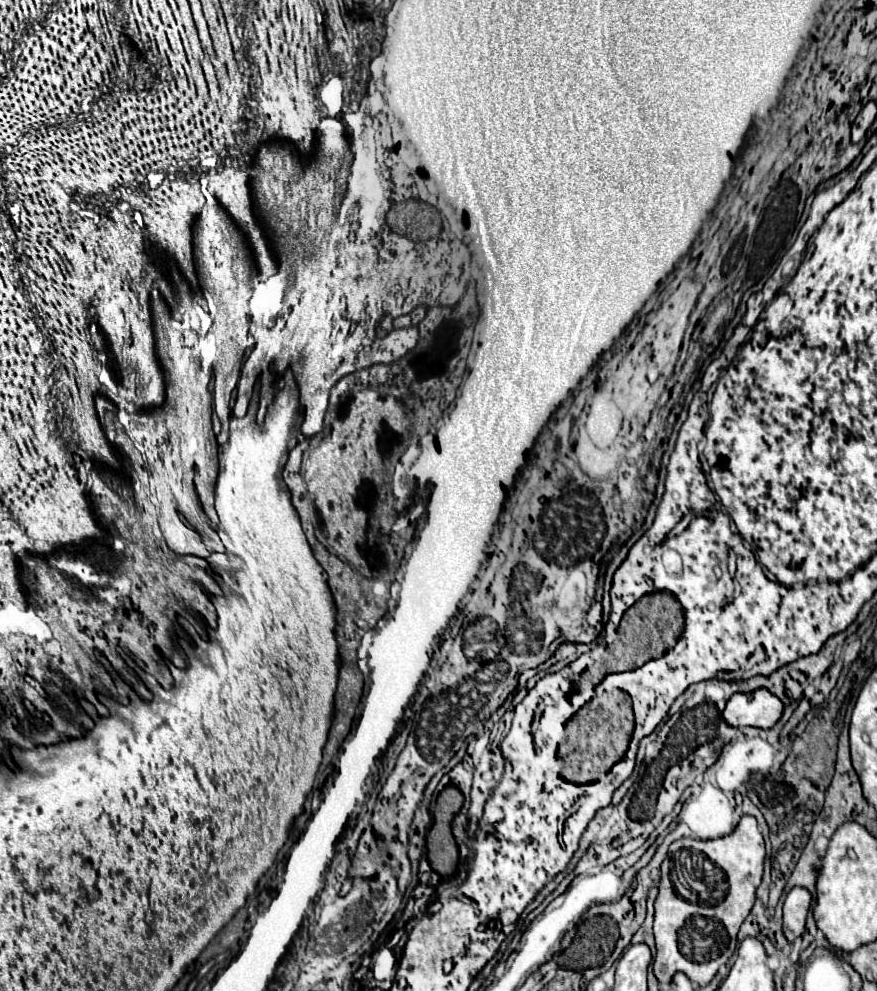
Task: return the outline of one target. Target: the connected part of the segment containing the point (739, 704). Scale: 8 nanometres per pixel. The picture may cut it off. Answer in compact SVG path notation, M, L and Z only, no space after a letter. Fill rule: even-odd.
M757 689L751 693L735 693L723 711L723 717L733 727L771 729L783 713L783 703L771 691Z

